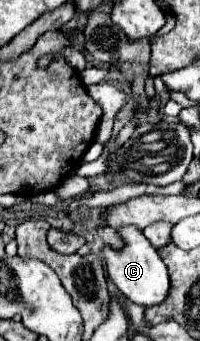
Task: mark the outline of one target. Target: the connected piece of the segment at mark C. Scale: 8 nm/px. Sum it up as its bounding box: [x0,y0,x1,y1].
[100,226,170,306]

